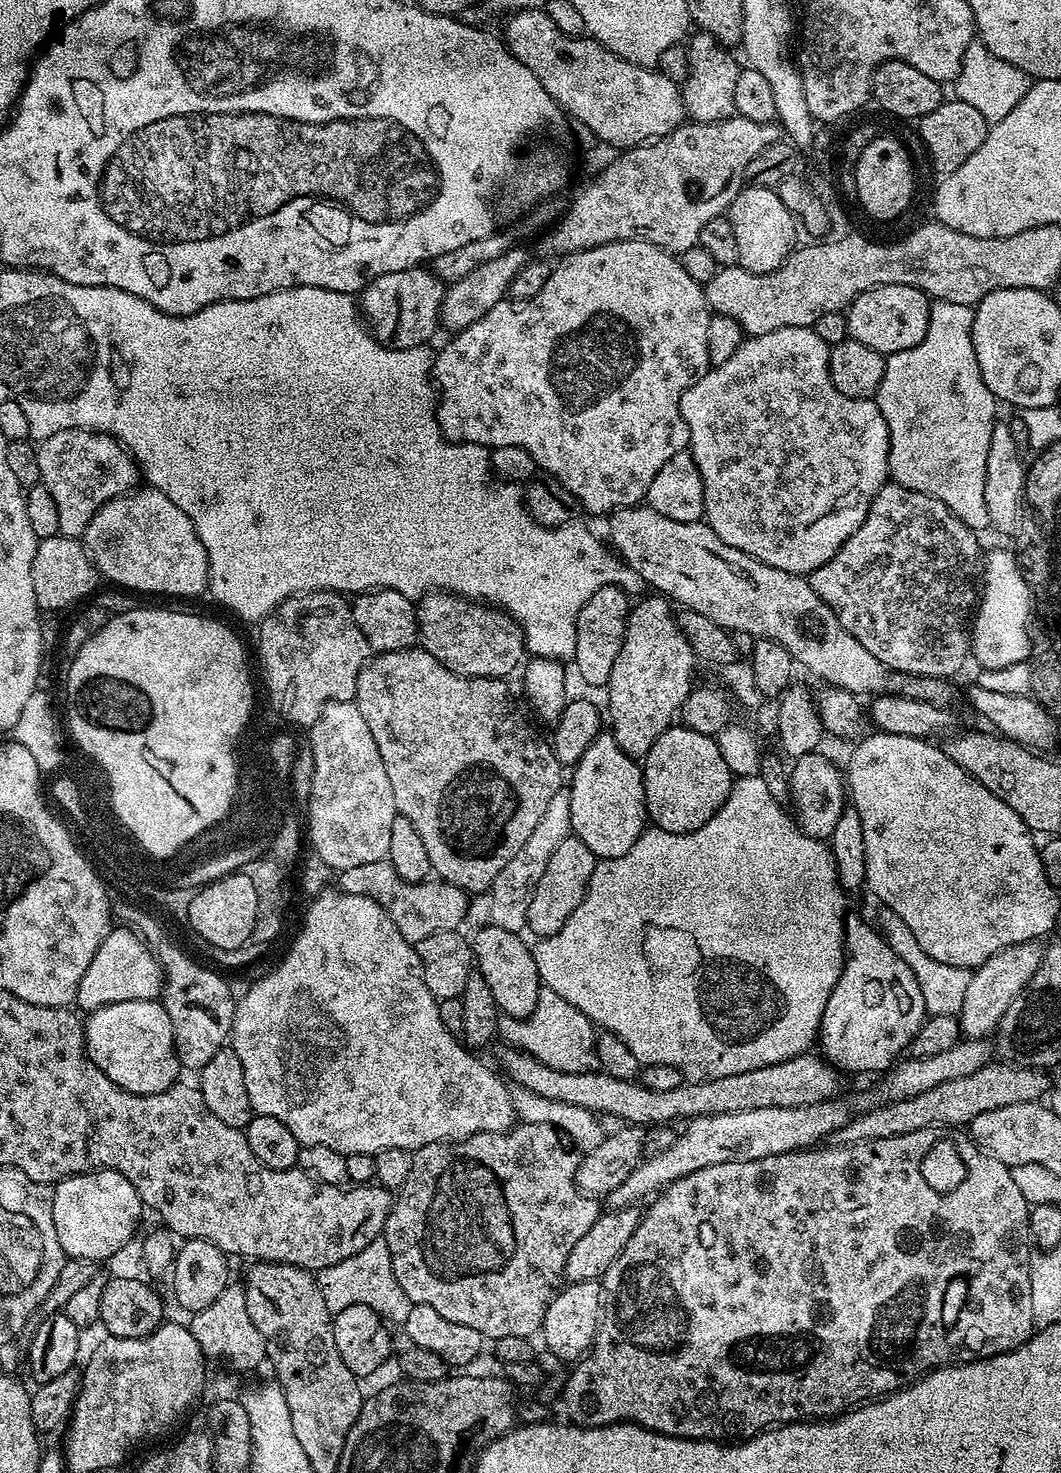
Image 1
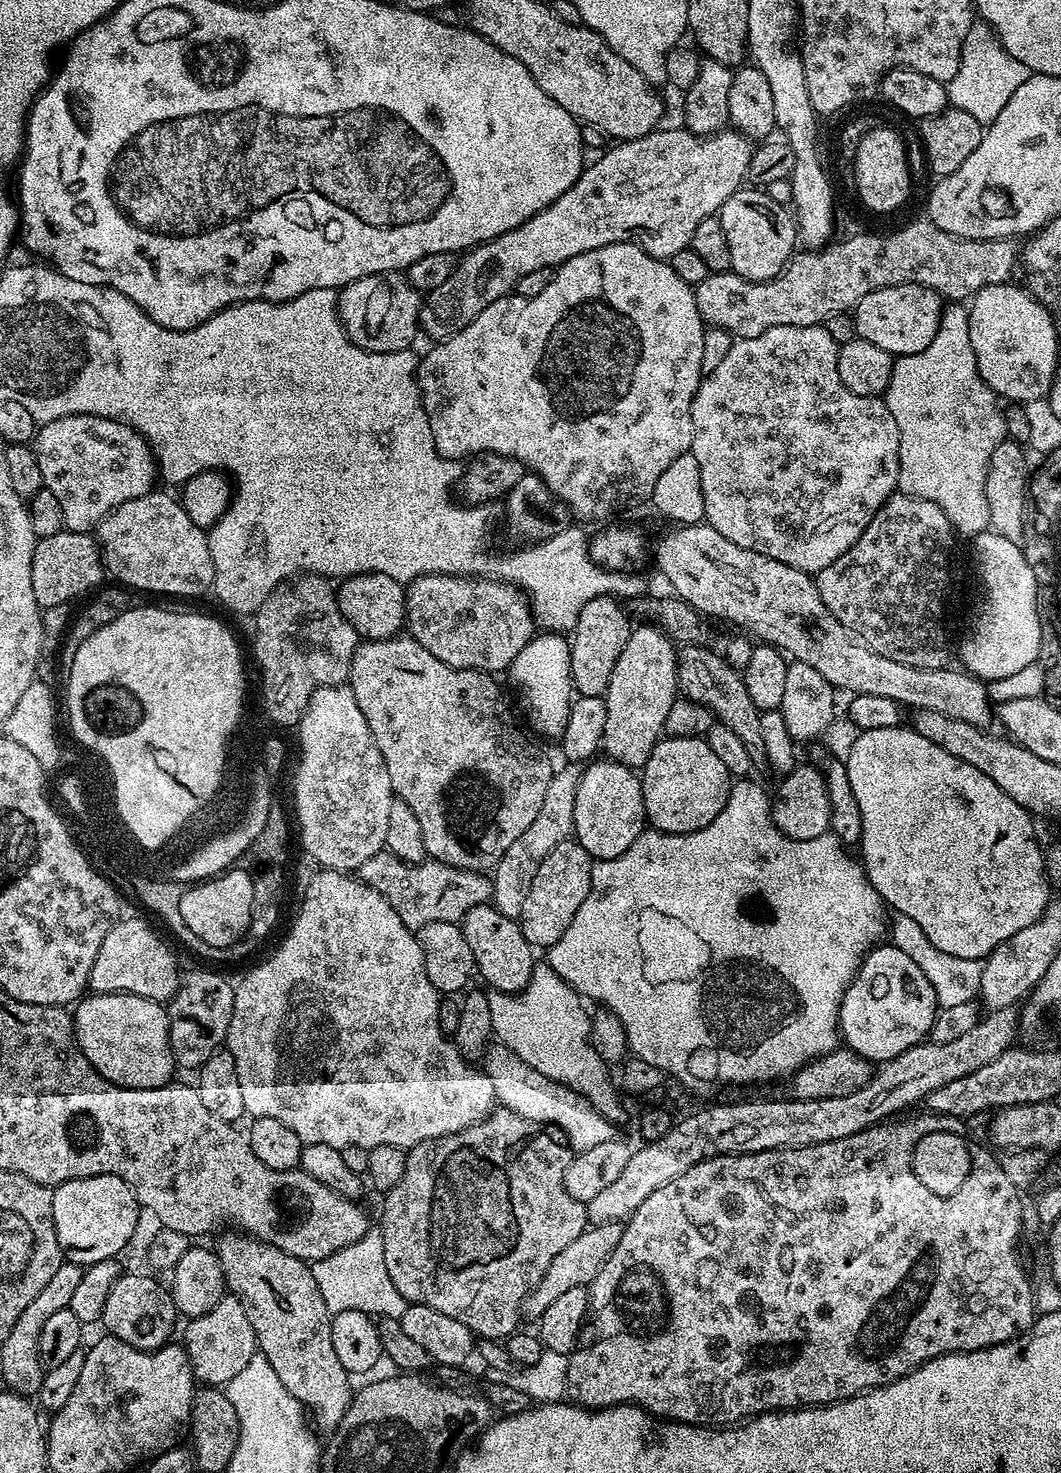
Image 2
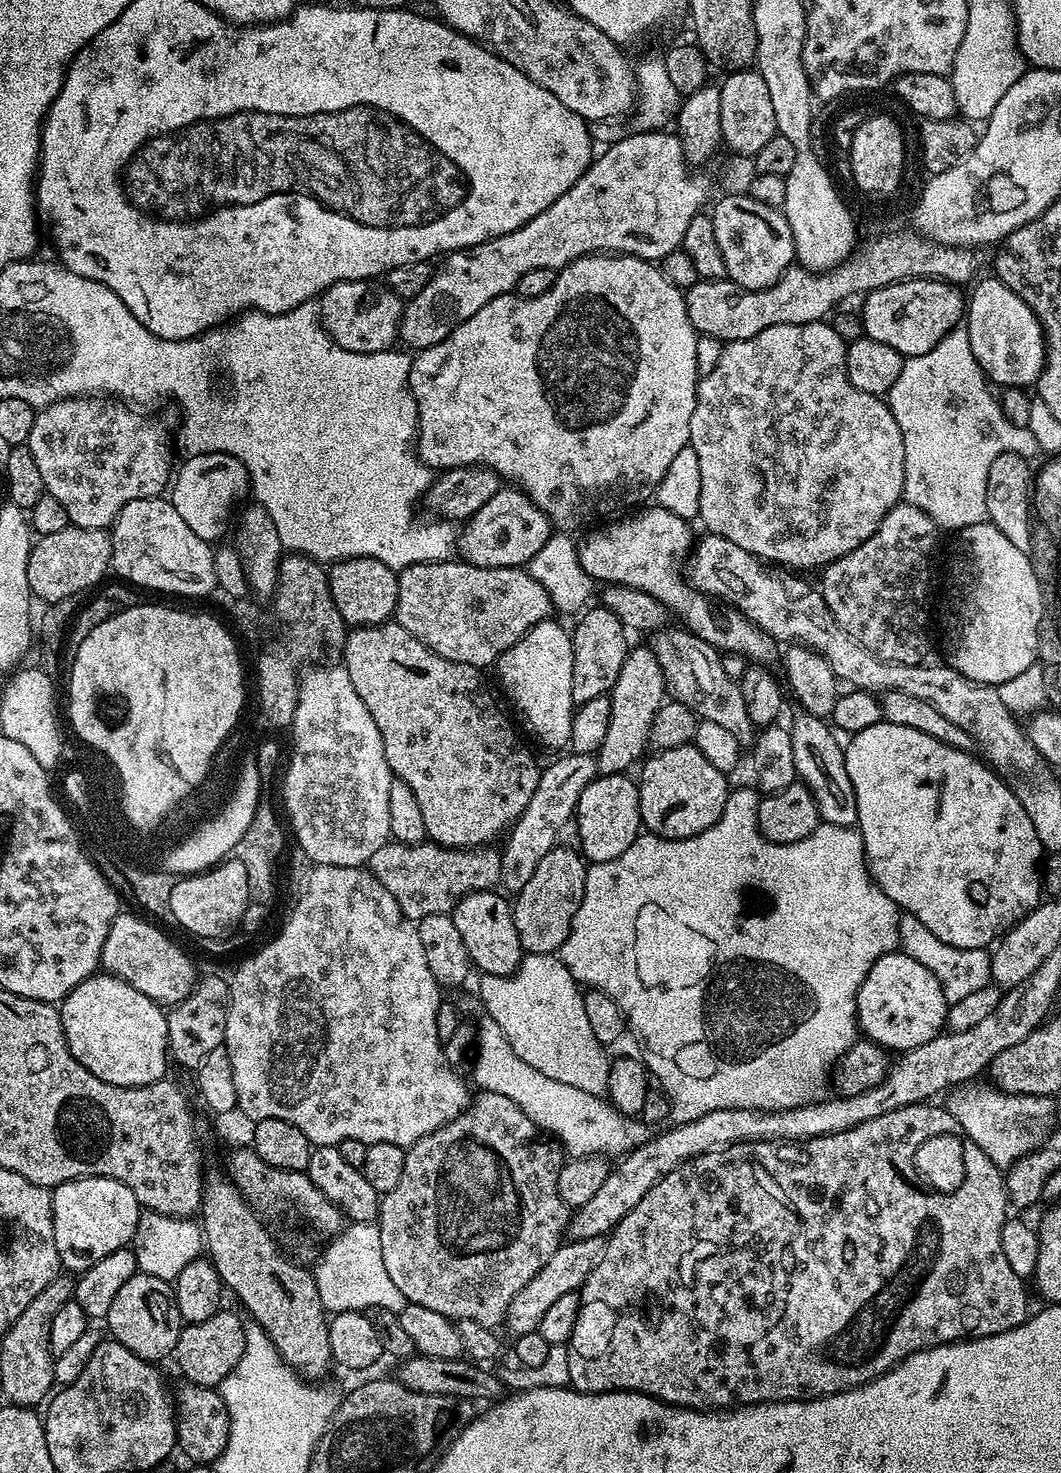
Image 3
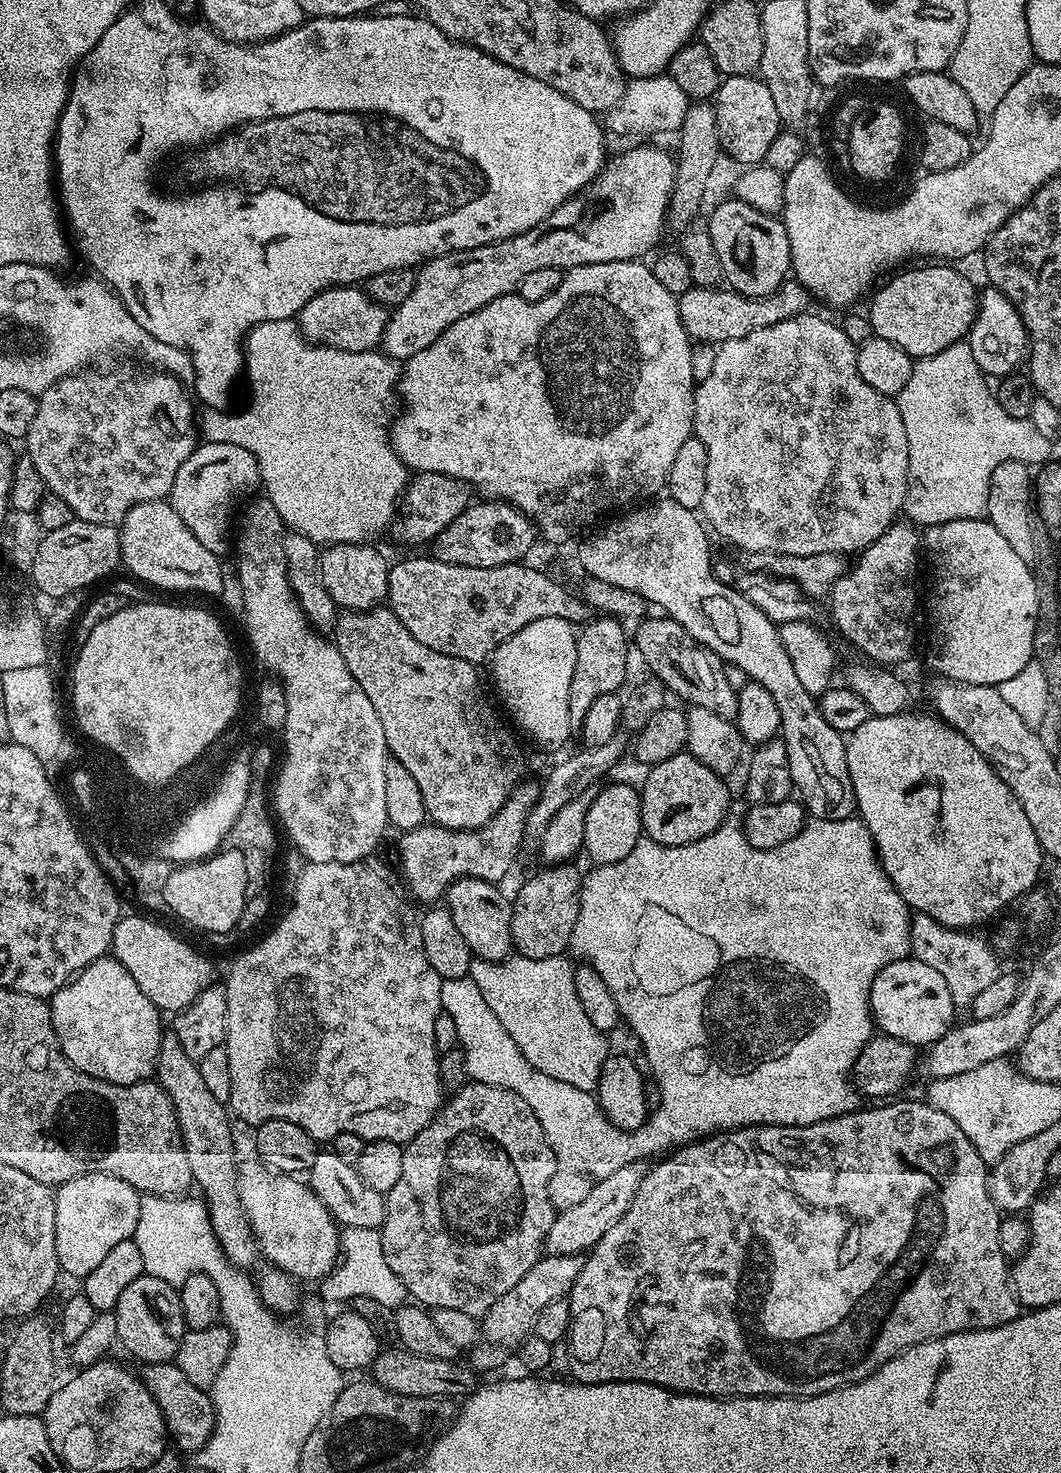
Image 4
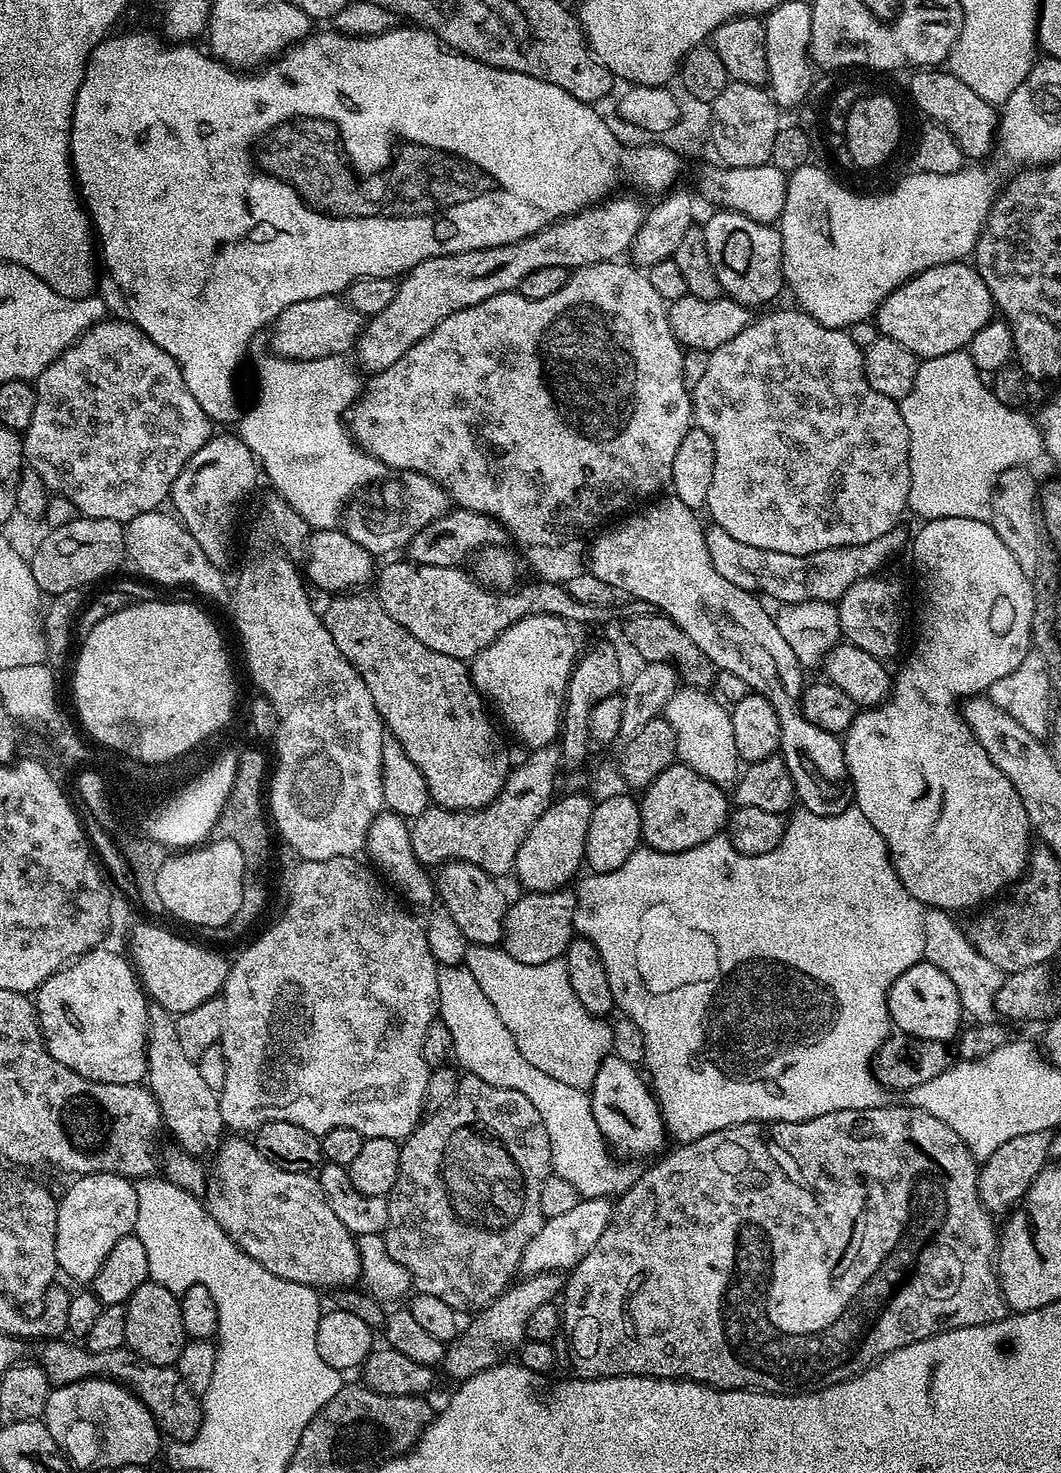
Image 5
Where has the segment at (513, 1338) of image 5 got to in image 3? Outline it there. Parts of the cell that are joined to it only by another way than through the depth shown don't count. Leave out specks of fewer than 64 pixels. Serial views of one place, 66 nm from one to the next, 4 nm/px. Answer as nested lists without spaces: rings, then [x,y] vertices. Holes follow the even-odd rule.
[[[603,1236],[569,1239],[561,1243],[560,1248],[550,1254],[550,1262],[546,1262],[546,1266],[542,1266],[542,1270],[538,1270],[538,1274],[534,1274],[534,1278],[530,1278],[530,1282],[526,1282],[526,1286],[522,1286],[518,1294],[514,1294],[514,1302],[510,1302],[504,1314],[503,1327],[509,1328],[513,1337],[537,1331],[542,1322],[542,1314],[546,1314],[554,1301],[571,1292],[579,1293],[586,1278],[590,1278],[590,1270],[594,1270],[594,1266],[602,1258],[605,1243]]]

